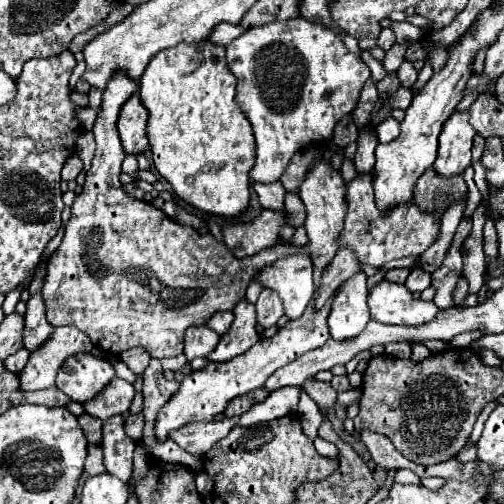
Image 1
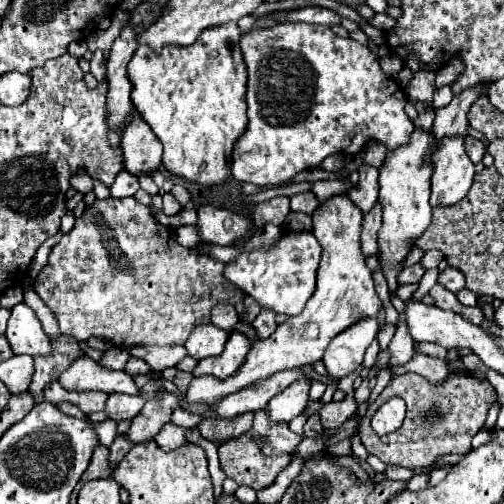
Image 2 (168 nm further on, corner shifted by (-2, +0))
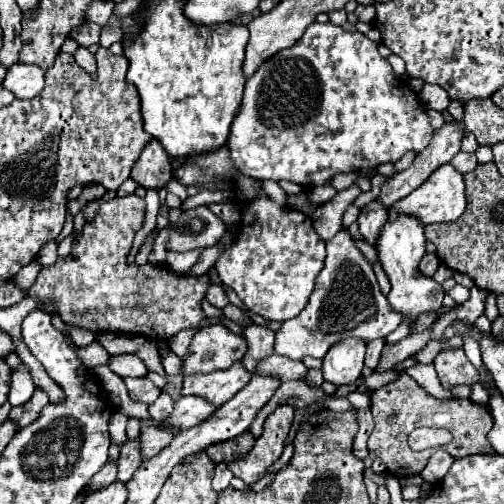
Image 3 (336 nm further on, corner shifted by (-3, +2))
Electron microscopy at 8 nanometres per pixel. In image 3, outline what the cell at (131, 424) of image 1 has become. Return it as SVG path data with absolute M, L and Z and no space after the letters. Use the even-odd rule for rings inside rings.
M108 460L102 470L98 474L94 474L94 478L88 482L86 486L86 492L94 490L94 488L102 488L102 486L108 486L110 482L116 480L116 468L118 468L118 462L116 460Z

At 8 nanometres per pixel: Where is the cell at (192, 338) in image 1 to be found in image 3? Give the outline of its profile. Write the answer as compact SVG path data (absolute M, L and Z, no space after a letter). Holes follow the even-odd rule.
M212 324L200 328L190 348L184 356L184 374L196 372L210 372L210 370L226 370L238 358L242 358L248 350L248 344L242 336L230 332L222 324Z

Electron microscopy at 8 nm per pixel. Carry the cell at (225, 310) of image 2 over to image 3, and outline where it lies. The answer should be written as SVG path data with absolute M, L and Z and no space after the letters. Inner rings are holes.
M212 284L210 288L208 288L208 292L206 292L206 298L208 298L208 302L212 304L212 306L216 306L216 308L226 308L228 304L230 304L230 300L228 300L228 296L226 296L226 292L220 288L220 286L216 286L216 284Z

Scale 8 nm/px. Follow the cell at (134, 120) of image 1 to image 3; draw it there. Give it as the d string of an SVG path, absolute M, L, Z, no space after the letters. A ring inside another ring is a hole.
M156 138L144 146L130 176L144 188L162 188L172 178L170 156L162 150Z

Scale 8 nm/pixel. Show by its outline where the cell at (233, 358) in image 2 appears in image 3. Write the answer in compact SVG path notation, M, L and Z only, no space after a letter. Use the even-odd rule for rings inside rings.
M236 360L228 370L184 376L182 394L202 396L214 406L222 406L222 402L228 402L238 390L242 390L242 386L246 386L246 382L250 382L250 378L252 374L244 368L242 360Z

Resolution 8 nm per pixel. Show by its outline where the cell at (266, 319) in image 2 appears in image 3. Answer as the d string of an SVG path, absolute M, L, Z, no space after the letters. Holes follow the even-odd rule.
M250 324L244 328L244 338L250 346L250 350L246 352L244 356L244 366L246 370L252 370L256 368L256 364L268 356L268 354L274 354L272 346L274 346L274 332L268 328L268 326L258 326L258 324Z

